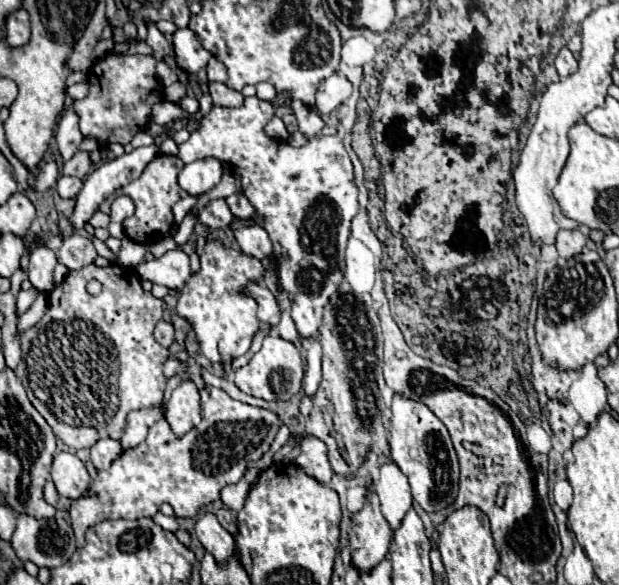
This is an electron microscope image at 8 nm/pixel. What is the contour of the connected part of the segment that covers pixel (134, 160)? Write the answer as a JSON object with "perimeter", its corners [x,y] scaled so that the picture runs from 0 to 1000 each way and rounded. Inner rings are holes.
{"perimeter":[[[242,246],[242,250],[226,250],[226,253],[213,256],[210,263],[200,263],[200,267],[184,270],[184,274],[171,274],[171,277],[165,277],[162,284],[155,284],[152,294],[139,301],[136,321],[132,321],[129,332],[123,335],[120,359],[116,359],[116,366],[110,369],[113,386],[116,386],[120,393],[132,393],[136,383],[149,373],[149,366],[158,359],[158,352],[162,352],[174,335],[181,335],[191,321],[197,321],[197,318],[210,315],[213,308],[220,308],[220,304],[229,297],[229,291],[236,287],[239,274],[246,274],[252,263],[255,263],[255,250],[252,250],[252,246]]]}

